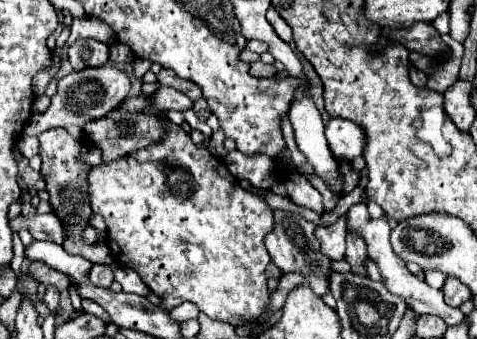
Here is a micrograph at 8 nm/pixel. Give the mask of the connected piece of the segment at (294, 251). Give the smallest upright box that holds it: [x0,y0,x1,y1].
[266,210,330,296]

